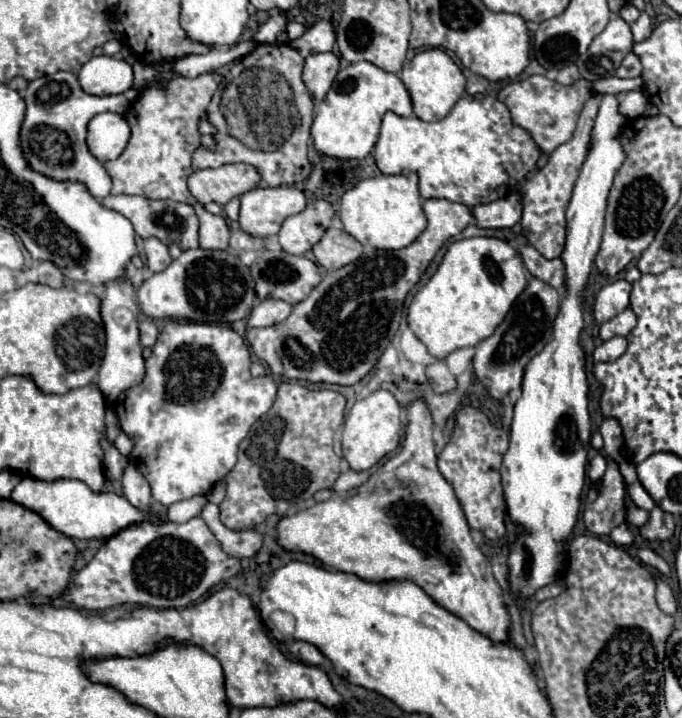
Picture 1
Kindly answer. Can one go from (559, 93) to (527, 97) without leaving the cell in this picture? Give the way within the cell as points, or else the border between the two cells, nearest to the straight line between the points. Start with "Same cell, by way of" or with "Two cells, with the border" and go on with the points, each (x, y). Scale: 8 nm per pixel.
Same cell, by way of (555, 107)

